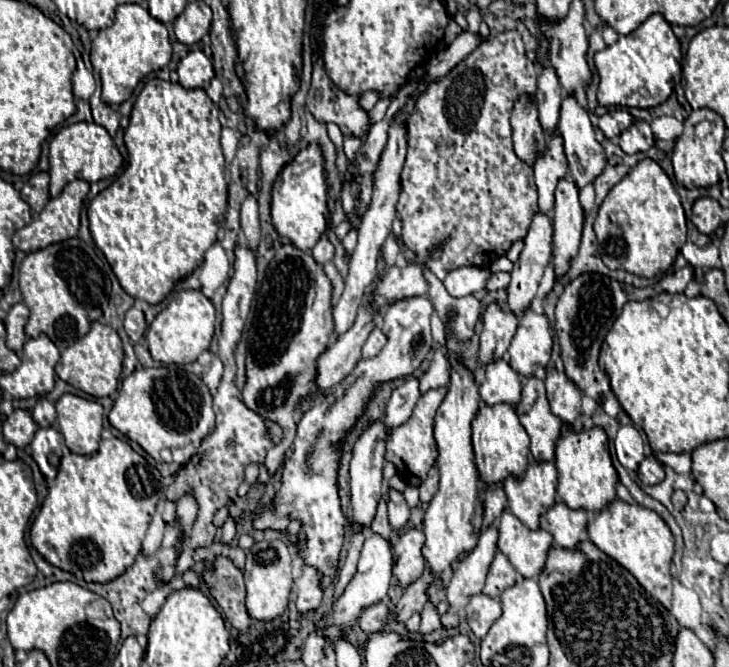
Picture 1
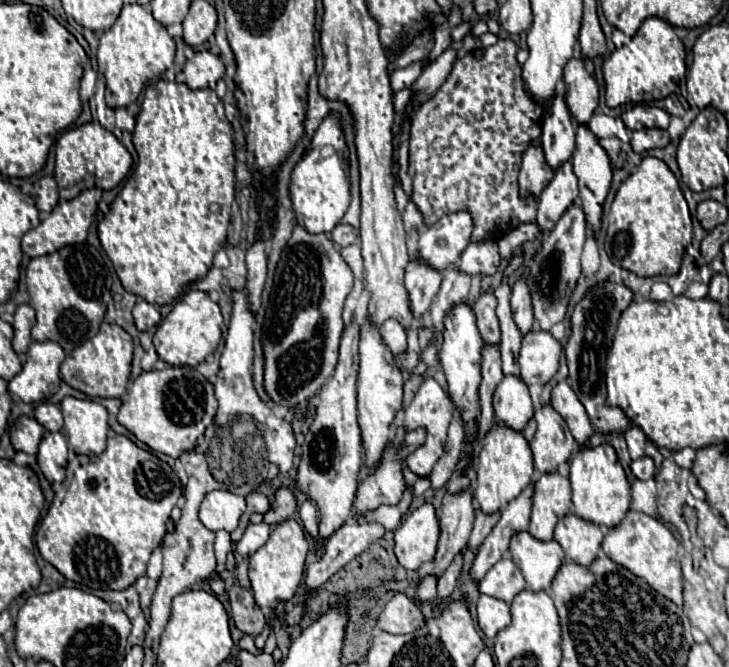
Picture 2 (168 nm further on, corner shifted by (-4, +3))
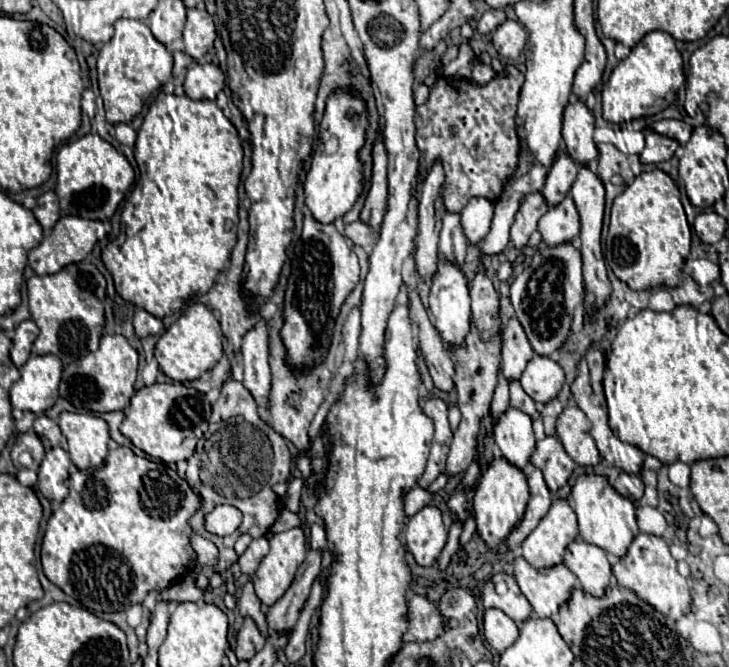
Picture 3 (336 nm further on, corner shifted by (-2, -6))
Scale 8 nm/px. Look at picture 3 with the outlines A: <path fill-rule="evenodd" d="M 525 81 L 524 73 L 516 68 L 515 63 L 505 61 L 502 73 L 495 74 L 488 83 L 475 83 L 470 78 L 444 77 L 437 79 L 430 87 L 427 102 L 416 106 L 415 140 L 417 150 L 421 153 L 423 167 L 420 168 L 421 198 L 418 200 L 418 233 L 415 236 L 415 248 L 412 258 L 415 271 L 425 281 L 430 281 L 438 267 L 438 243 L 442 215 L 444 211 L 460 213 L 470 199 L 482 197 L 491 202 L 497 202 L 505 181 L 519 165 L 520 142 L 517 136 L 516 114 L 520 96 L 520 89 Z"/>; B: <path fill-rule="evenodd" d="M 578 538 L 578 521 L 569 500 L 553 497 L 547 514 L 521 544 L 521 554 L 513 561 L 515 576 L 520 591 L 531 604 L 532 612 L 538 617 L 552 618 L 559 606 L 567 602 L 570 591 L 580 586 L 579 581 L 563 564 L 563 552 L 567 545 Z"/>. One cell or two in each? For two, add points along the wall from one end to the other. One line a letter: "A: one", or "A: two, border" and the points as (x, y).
A: two, border (422, 177), (437, 162), (441, 165), (444, 176), (441, 201), (444, 210)
B: two, border (521, 554), (535, 567), (547, 567), (557, 562), (562, 562)

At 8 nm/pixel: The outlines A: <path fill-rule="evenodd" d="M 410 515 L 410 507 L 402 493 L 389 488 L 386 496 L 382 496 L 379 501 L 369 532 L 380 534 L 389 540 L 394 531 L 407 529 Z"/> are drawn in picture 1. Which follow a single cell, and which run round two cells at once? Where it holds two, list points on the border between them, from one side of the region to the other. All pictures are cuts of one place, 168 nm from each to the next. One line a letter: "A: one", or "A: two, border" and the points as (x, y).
A: two, border (386, 496), (387, 517), (392, 532)

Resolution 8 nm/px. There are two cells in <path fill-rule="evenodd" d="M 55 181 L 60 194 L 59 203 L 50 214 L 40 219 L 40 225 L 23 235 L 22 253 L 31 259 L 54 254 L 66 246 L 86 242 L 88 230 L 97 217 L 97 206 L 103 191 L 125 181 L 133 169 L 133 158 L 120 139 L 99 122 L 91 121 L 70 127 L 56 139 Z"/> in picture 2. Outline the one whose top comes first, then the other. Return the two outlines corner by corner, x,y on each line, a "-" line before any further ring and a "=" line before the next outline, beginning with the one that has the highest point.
91,121
70,127
56,139
55,181
60,199
73,200
85,190
98,188
107,191
125,181
133,169
133,158
120,139
106,130
99,122
=
98,188
85,190
73,200
59,199
59,203
50,214
40,219
40,225
32,228
23,235
21,242
22,253
28,254
31,259
54,254
66,246
86,242
88,230
93,220
97,217
97,206
102,198
103,191

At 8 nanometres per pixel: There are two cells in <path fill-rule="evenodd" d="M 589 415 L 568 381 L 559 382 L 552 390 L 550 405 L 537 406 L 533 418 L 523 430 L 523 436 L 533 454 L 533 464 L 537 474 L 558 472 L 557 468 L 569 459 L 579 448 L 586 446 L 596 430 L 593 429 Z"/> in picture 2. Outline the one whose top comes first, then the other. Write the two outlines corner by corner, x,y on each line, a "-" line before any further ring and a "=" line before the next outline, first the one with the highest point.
568,381
559,382
552,390
550,406
565,420
579,448
586,446
594,430
589,415
=
550,405
535,407
533,418
523,430
523,436
529,444
539,475
558,472
558,466
569,463
579,449
565,420

